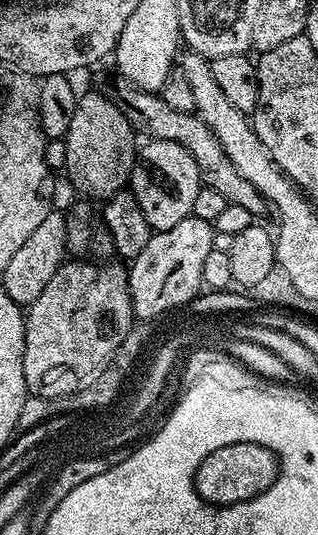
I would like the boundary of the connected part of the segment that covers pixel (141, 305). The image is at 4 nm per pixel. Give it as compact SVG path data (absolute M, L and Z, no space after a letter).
M194 216L181 220L181 224L175 225L174 228L152 233L149 244L145 244L145 248L141 248L141 252L130 263L127 275L131 288L131 306L134 307L136 319L140 323L151 322L178 306L183 308L194 301L196 295L204 289L205 256L209 256L209 252L216 249L215 238L217 239L217 231L214 225Z

